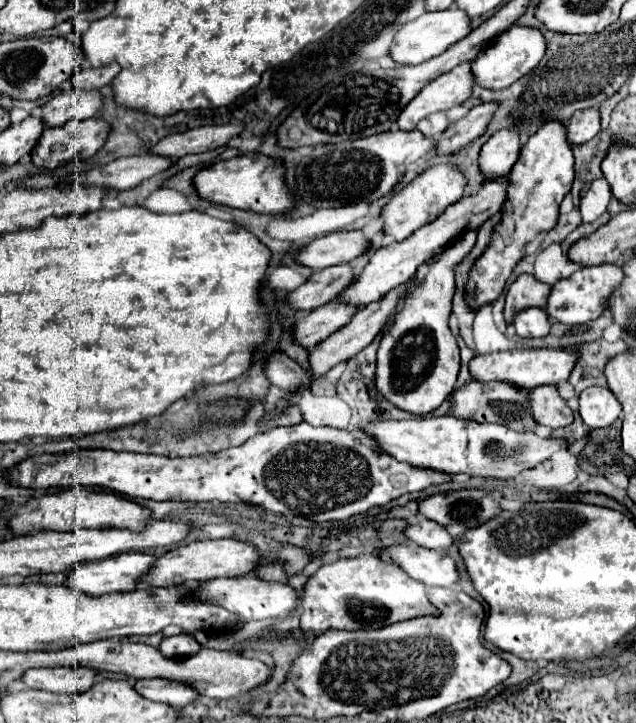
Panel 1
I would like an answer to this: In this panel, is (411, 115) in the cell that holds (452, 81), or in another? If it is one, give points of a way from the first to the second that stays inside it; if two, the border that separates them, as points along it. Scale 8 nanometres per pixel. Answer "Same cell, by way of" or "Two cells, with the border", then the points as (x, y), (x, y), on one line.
Same cell, by way of (411, 112)

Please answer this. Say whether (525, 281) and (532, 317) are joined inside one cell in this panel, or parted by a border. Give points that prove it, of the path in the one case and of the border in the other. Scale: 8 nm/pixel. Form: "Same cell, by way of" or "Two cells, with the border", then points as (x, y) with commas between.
Two cells, with the border (510, 327), (514, 322), (516, 315), (519, 314), (520, 311), (532, 307), (545, 309)

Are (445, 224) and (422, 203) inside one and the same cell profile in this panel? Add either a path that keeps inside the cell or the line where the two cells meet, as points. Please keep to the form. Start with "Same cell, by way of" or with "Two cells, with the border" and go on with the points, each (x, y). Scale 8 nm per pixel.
Two cells, with the border (405, 241), (421, 226), (434, 222), (435, 218), (438, 218), (447, 209), (447, 206), (458, 202), (464, 197)

